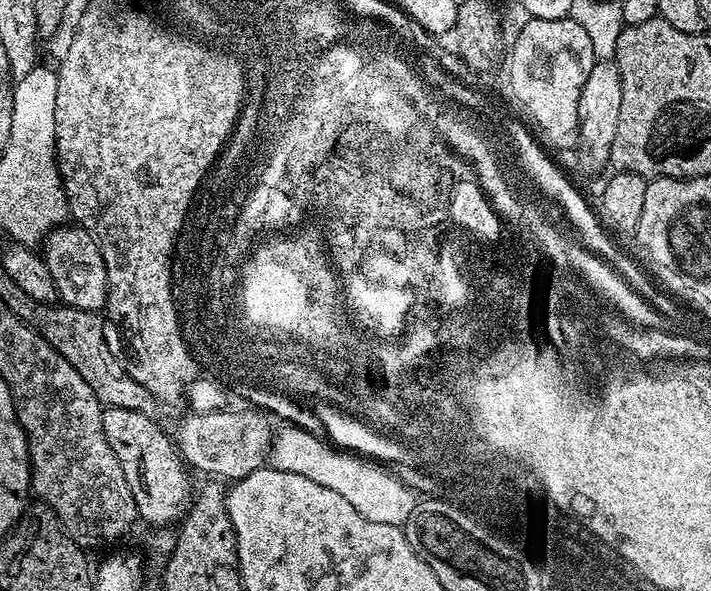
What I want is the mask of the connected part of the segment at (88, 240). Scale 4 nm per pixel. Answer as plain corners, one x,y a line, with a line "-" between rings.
65,222
59,228
52,229
42,241
42,255
50,270
50,278
54,278
57,297
63,303
91,312
100,312
107,305
106,266
96,239
85,228

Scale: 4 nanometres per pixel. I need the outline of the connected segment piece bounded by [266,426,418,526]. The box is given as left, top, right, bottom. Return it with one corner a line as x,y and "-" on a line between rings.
280,426
271,433
268,446
267,463
278,470
286,470
290,474
302,474
302,478
310,478
310,482
318,482
326,490
334,490
341,498
346,498
364,520
395,524
402,526
406,518
410,518
410,510
418,503
417,493
412,491
392,474
387,467
333,446
327,439
295,426

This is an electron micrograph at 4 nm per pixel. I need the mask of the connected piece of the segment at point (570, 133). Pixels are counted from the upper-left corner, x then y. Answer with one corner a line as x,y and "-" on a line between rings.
570,18
525,21
512,40
512,53
508,56
506,80
511,95
516,95
521,110
528,115
527,123
549,149
575,149
580,138
578,98
594,63
594,45
586,30

